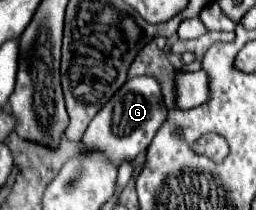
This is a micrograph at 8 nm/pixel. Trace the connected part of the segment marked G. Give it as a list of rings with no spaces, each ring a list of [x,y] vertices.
[[[136,77],[128,79],[126,85],[96,113],[88,125],[82,145],[86,149],[96,149],[106,157],[112,157],[116,165],[122,165],[126,159],[134,159],[138,153],[146,151],[152,143],[156,131],[166,121],[166,107],[162,101],[160,81],[156,77]]]

